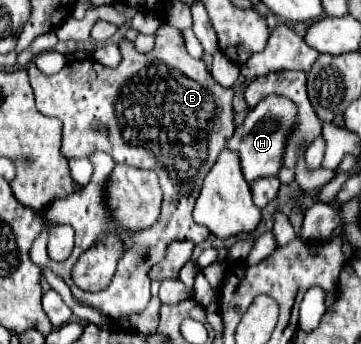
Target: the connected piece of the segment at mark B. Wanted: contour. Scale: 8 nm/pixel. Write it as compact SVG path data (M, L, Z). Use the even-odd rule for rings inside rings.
M165 24L165 28L159 28L155 48L147 54L137 52L133 42L121 38L121 64L115 70L105 70L101 66L97 66L97 70L89 70L89 58L69 62L53 76L43 74L33 62L27 68L37 110L63 122L61 152L65 158L85 158L95 152L89 156L89 162L93 164L91 180L73 194L55 198L45 206L45 222L67 224L75 230L73 254L63 262L51 260L47 254L49 228L45 228L31 246L31 260L37 266L47 266L57 276L61 276L77 302L97 308L111 320L119 320L121 316L139 314L145 310L147 302L151 300L151 280L147 276L147 270L151 270L151 266L163 258L165 246L169 242L191 240L195 244L201 244L209 236L209 230L205 230L205 226L193 222L191 210L201 190L203 178L235 130L231 106L233 92L229 88L221 88L213 80L203 60L189 56L181 38L183 36L177 28ZM113 160L119 164L157 172L165 200L159 220L149 230L141 230L137 234L123 232L123 228L113 222L110 212L107 212L105 204L101 202L105 178L109 178L109 170L115 166ZM110 232L123 238L129 250L125 258L121 258L117 272L105 290L97 293L83 291L74 285L71 268L81 252L85 252L89 246L93 246L93 242L98 242Z

